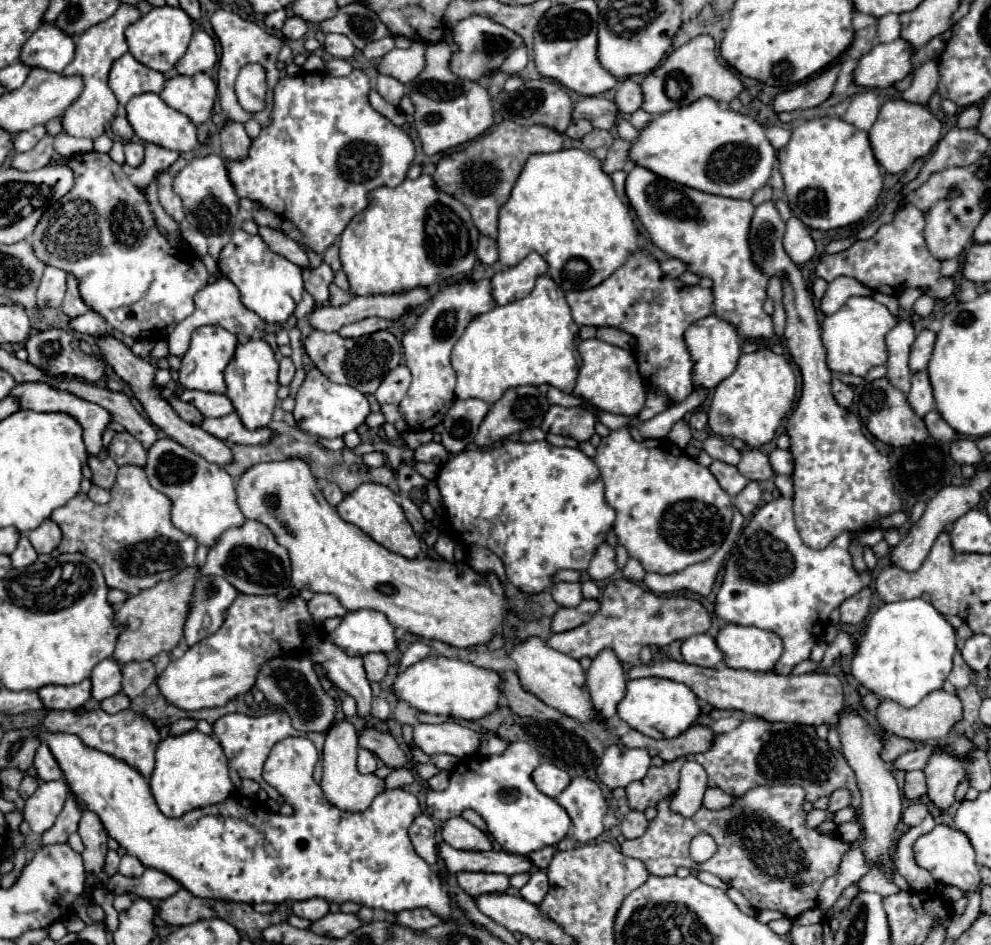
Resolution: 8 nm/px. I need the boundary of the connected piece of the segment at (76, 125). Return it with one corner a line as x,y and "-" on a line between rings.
120,4
120,8
104,22
88,28
86,32
82,32
80,36
76,36
76,56
74,60
64,68
66,76
72,74
80,74
84,80
84,90
80,94
80,98
62,114
62,126
64,132
76,138
88,138
88,140
96,140
98,136
102,136
106,132
106,128
110,126
114,112
118,108
118,100
116,94
110,90
108,86
108,72
112,68
112,64
128,52
128,44
126,44
126,36
124,30
128,24
136,22
140,18
140,10
138,6
132,4

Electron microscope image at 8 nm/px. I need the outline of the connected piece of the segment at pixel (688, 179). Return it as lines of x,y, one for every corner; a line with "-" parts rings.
704,98
704,100
696,100
688,108
676,108
672,112
664,112
662,116
652,120
648,128
642,128
640,138
632,146
630,158
638,166
644,166
672,182
678,182
708,194
750,200
756,190
768,184
768,178
772,174
772,168
778,156
772,144
768,142
764,128
754,118
734,112
712,98

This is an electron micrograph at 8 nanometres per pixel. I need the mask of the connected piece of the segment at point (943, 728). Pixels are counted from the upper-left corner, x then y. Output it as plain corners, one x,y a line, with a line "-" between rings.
934,690
914,708
904,708
892,700
882,700
882,704
876,710
876,718
888,734
894,734
898,738
906,738
912,742
934,742
934,740
946,738
954,728
954,724
962,720
962,702
956,694
950,694
946,690

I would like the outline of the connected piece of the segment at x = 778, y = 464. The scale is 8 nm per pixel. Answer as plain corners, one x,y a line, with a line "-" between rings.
776,448
770,454
770,464
772,464
772,468
774,468
776,474
790,474
794,470
792,454
788,450
780,450
780,448

